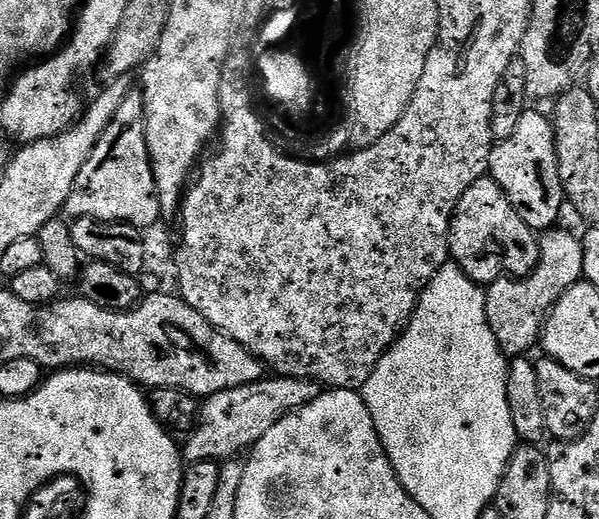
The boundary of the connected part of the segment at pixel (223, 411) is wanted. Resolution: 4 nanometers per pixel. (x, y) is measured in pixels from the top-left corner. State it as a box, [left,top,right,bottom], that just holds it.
[182,376,323,463]

